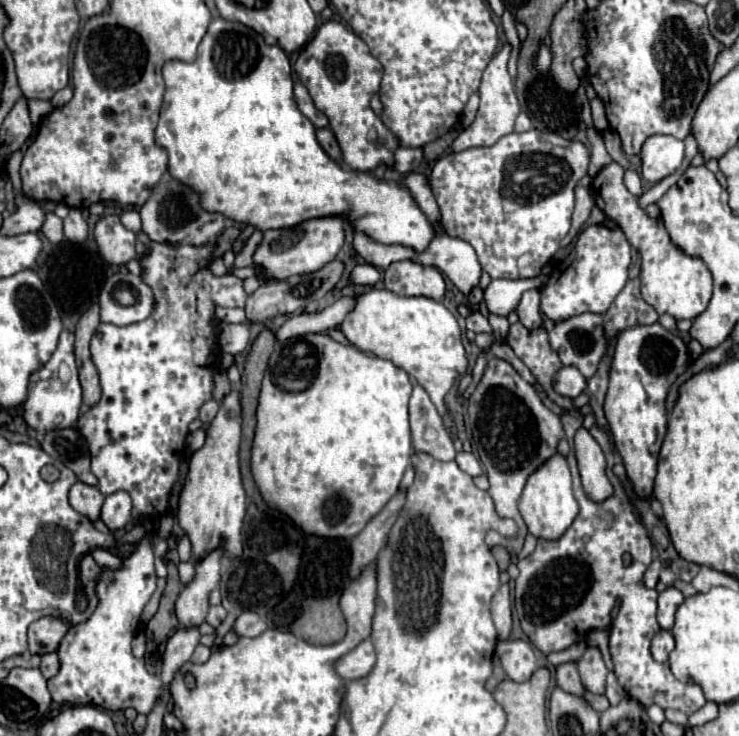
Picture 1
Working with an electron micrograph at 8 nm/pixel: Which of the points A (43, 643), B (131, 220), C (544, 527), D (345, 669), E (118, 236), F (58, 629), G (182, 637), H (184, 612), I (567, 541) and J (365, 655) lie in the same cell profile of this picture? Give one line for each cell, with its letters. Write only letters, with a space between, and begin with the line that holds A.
A F
B
C
D J
E
G
H
I

